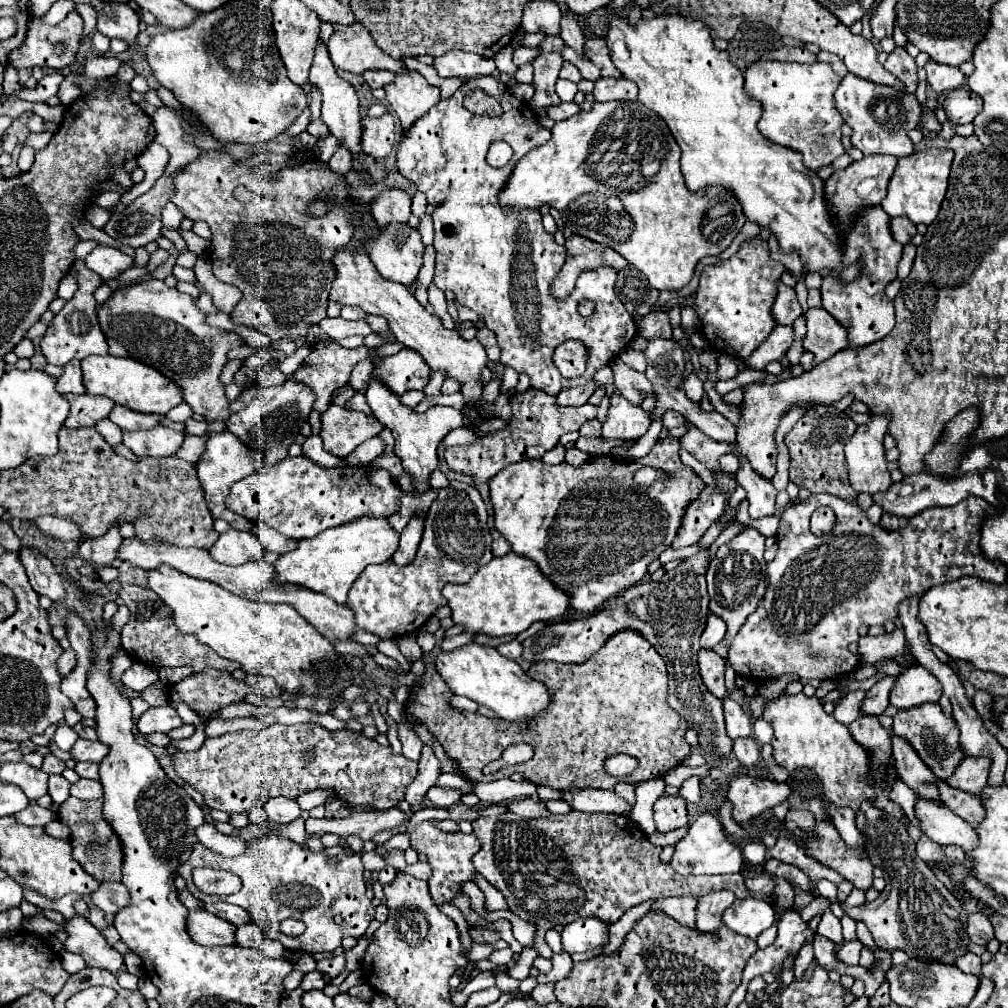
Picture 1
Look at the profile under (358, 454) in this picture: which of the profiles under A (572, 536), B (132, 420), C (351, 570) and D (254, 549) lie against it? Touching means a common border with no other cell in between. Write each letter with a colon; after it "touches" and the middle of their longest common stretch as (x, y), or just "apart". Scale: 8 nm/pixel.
A: apart
B: apart
C: apart
D: apart

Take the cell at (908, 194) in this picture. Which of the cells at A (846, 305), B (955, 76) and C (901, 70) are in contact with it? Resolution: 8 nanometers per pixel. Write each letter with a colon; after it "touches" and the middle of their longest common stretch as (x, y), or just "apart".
A: touches (884, 211)
B: apart
C: apart

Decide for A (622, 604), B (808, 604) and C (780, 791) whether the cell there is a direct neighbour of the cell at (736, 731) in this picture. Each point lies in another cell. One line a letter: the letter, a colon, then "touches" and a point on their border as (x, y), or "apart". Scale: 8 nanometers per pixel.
A: touches (724, 721)
B: apart
C: apart

